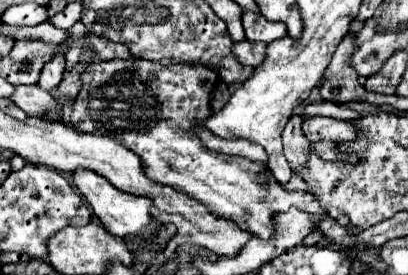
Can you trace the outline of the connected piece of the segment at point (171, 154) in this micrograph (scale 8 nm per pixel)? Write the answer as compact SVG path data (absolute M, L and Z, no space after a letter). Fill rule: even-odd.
M128 57L92 61L80 79L82 87L72 111L72 123L82 131L120 141L120 145L128 147L144 161L144 169L148 169L148 177L154 181L192 193L198 201L208 205L212 213L230 221L244 221L244 225L260 237L268 237L272 213L284 213L292 205L308 213L322 213L320 205L316 205L308 193L284 191L270 171L262 169L260 177L256 177L260 165L204 147L194 127L212 113L210 97L220 81L214 69L186 63L162 67L146 59ZM268 199L274 205L268 205ZM244 213L250 217L244 217Z

